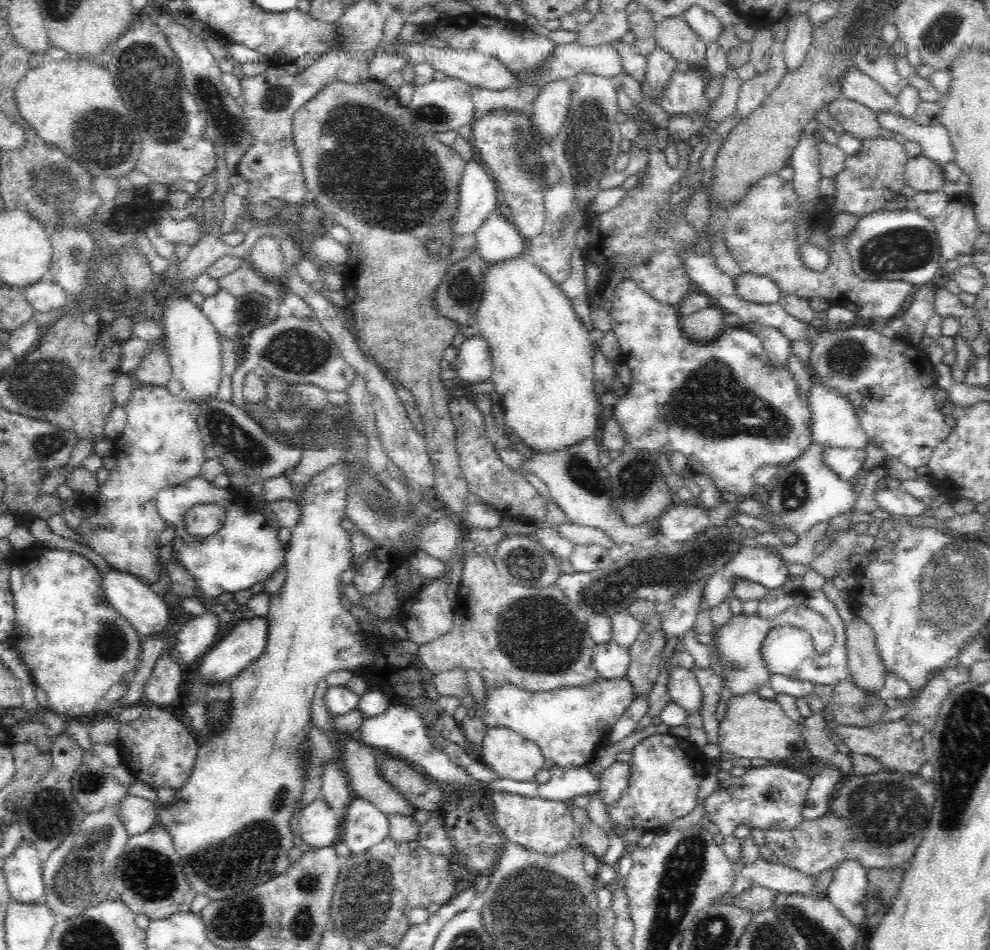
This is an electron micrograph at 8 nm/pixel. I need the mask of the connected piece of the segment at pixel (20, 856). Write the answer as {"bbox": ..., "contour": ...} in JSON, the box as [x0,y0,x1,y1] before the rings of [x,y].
{"bbox":[3,838,45,902],"contour":[[[25,838],[20,840],[18,848],[10,854],[3,866],[9,897],[12,901],[42,902],[45,886],[43,880],[44,857],[39,850]]]}

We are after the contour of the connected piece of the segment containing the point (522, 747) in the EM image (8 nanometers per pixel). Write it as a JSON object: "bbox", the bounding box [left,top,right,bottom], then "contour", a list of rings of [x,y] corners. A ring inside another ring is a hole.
{"bbox":[480,727,545,782],"contour":[[[490,727],[482,744],[480,762],[500,778],[534,782],[545,759],[534,742],[508,728]]]}

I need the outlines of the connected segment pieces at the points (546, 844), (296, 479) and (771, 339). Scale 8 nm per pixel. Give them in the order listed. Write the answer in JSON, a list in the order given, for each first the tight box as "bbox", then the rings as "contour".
[{"bbox":[491,792,575,856],"contour":[[[492,792],[491,798],[494,807],[492,823],[500,829],[504,840],[546,856],[560,854],[570,848],[575,822],[568,801],[528,798],[510,792]]]},{"bbox":[284,447,348,490],"contour":[[[328,447],[324,450],[303,449],[301,459],[296,466],[289,468],[284,473],[289,478],[297,490],[304,488],[304,482],[308,482],[310,476],[322,472],[330,464],[336,464],[340,460],[347,460],[348,456],[344,453],[342,447]]]},{"bbox":[739,324,791,369],"contour":[[[740,324],[739,327],[746,328],[760,338],[764,352],[772,367],[788,369],[786,366],[791,355],[791,344],[788,338],[780,331],[760,325]]]}]

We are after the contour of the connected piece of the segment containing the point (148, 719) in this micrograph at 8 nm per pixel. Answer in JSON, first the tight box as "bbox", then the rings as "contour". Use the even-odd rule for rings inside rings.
{"bbox":[117,707,201,791],"contour":[[[152,707],[140,718],[120,725],[117,742],[123,768],[128,769],[136,780],[148,785],[152,790],[172,789],[179,791],[193,771],[201,738],[174,713]]]}

